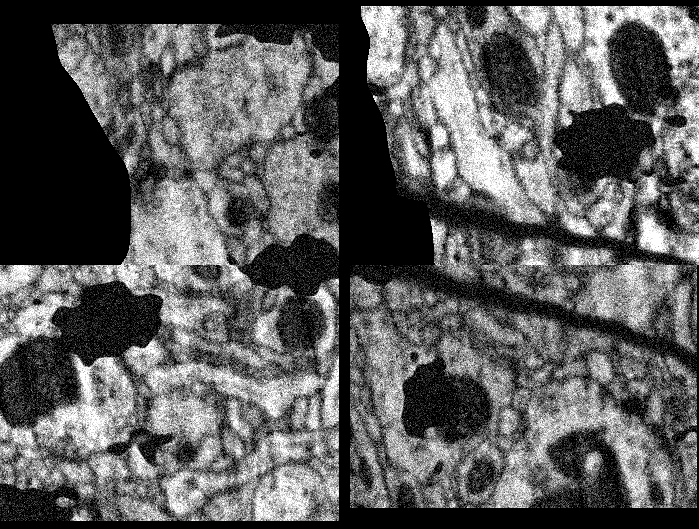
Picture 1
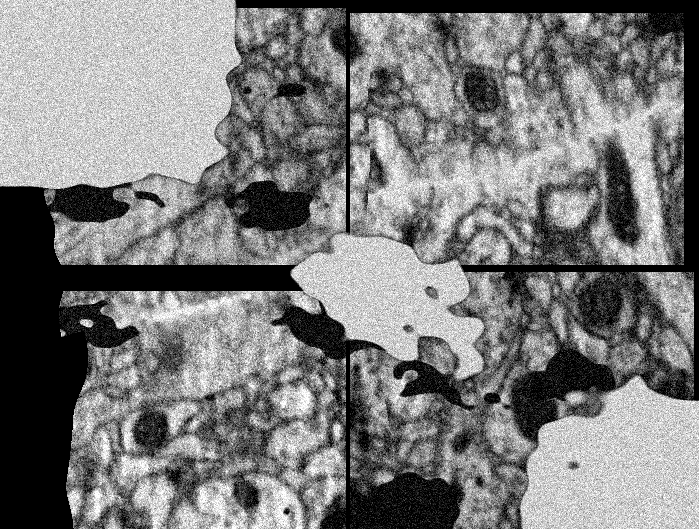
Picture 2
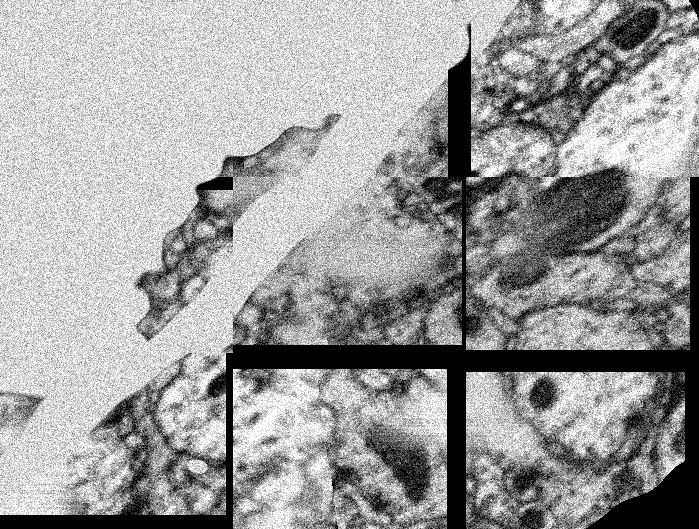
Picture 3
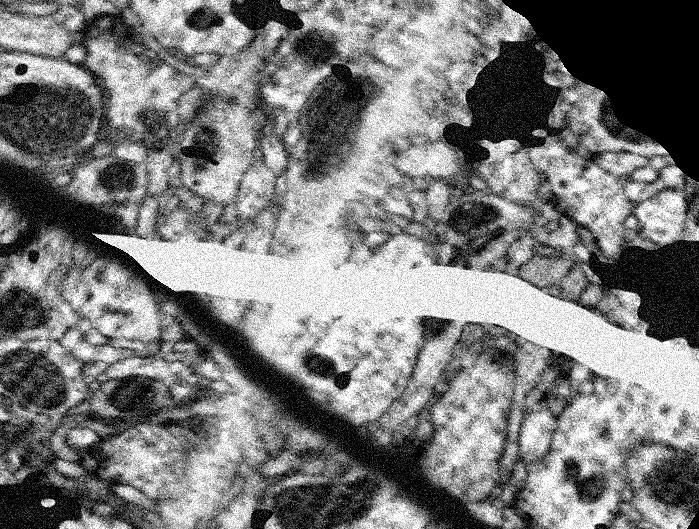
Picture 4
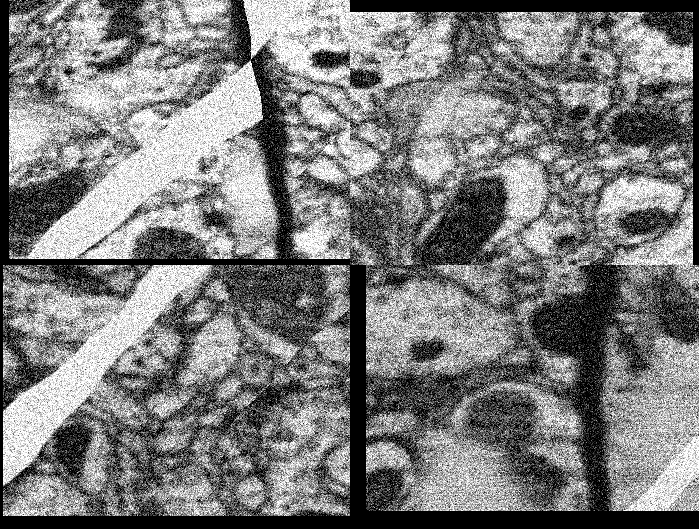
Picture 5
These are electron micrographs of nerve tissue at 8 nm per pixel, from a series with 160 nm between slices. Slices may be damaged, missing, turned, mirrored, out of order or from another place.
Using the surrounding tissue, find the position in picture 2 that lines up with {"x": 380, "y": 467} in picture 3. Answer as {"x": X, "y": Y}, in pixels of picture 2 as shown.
{"x": 247, "y": 321}

